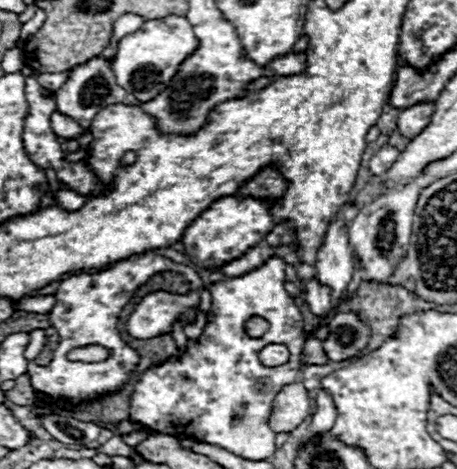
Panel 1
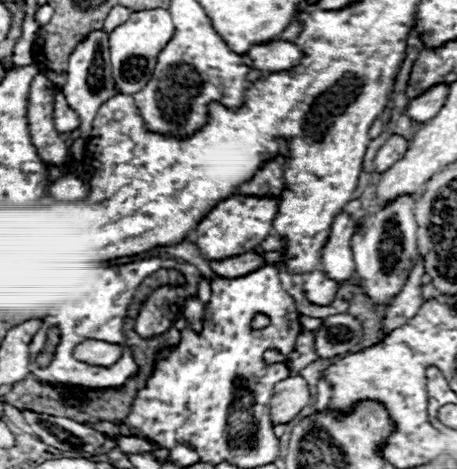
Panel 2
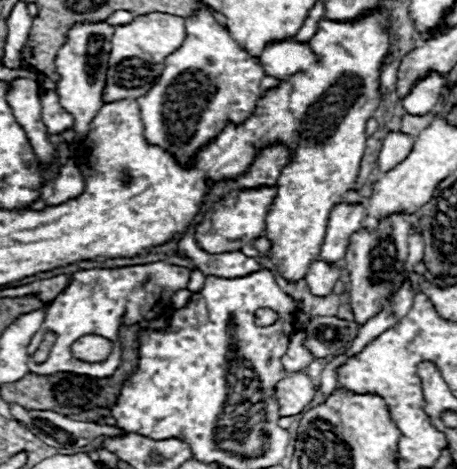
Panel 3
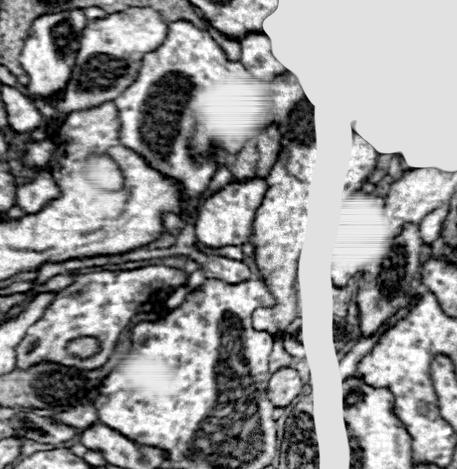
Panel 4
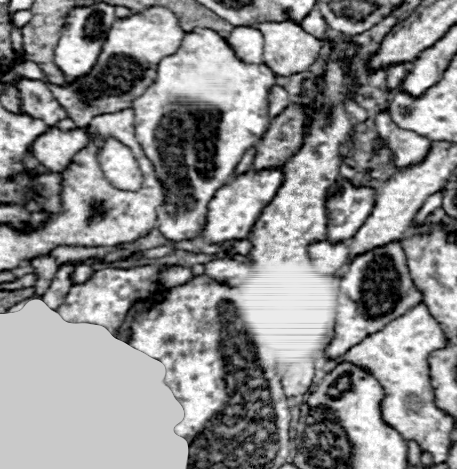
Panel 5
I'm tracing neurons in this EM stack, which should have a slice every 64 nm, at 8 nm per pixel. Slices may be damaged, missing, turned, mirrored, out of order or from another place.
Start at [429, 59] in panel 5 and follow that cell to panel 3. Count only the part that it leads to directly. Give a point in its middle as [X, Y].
[422, 98]

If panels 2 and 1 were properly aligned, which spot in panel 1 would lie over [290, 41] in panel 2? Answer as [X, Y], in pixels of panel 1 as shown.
[303, 46]

